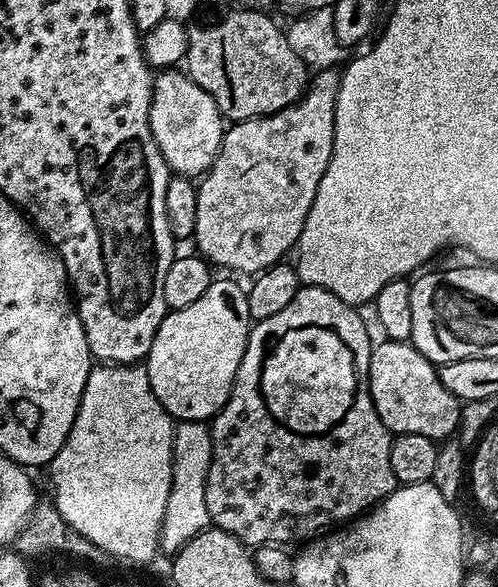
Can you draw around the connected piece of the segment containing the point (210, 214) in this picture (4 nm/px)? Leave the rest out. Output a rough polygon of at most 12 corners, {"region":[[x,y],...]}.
{"region":[[334,67],[232,123],[193,240],[254,276],[294,249],[332,158]]}

